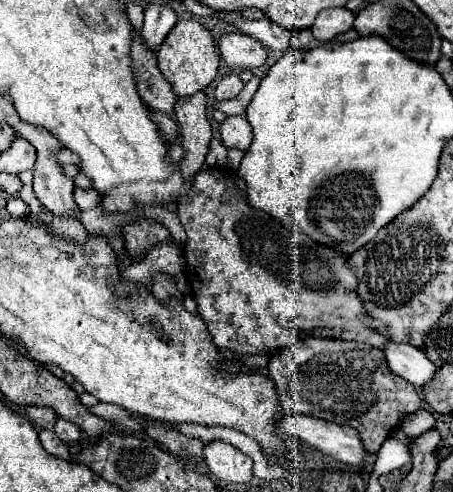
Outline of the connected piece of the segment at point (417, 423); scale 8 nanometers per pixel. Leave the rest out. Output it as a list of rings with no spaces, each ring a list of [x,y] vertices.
[[[420,409],[420,411],[416,411],[414,415],[408,415],[408,417],[402,421],[400,431],[416,437],[418,433],[426,433],[426,429],[432,429],[434,425],[436,425],[434,415],[432,415],[430,411],[426,411],[426,409]]]

